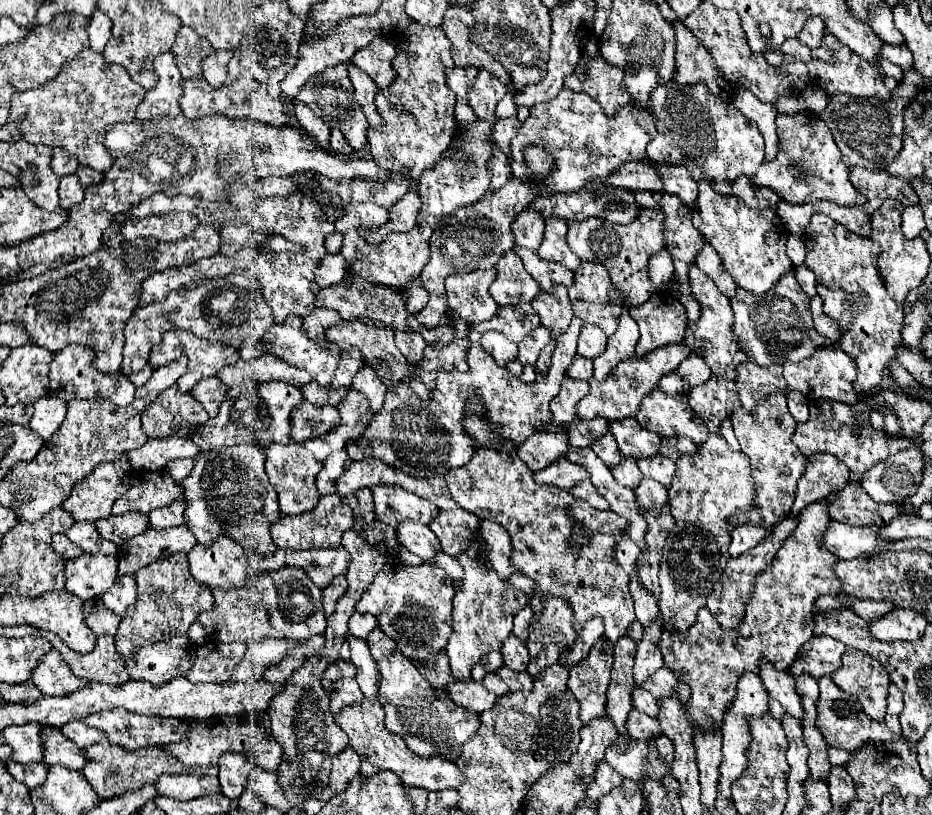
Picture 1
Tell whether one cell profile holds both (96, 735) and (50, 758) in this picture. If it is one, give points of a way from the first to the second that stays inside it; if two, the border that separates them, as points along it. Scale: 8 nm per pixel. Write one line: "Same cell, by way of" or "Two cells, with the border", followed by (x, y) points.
Two cells, with the border (60, 728), (61, 733), (63, 733), (65, 737), (68, 737), (71, 741), (74, 741), (74, 744), (78, 745), (83, 750)

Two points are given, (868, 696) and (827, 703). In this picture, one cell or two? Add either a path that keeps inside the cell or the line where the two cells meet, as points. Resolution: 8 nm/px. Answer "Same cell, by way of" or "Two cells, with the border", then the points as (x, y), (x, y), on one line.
Two cells, with the border (832, 676), (833, 683), (839, 689), (852, 696), (852, 698), (858, 699), (863, 708), (863, 713), (876, 720), (881, 720), (885, 716), (890, 684)

